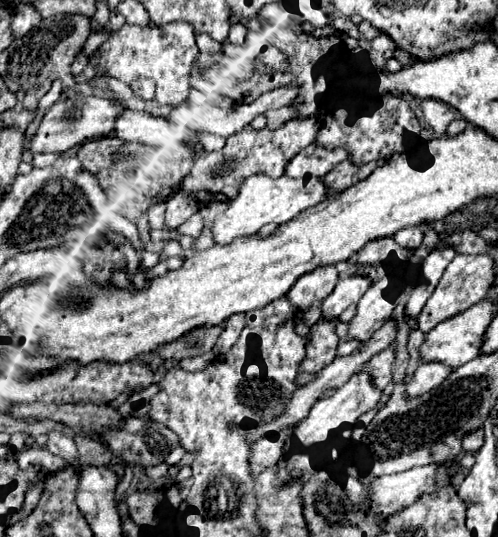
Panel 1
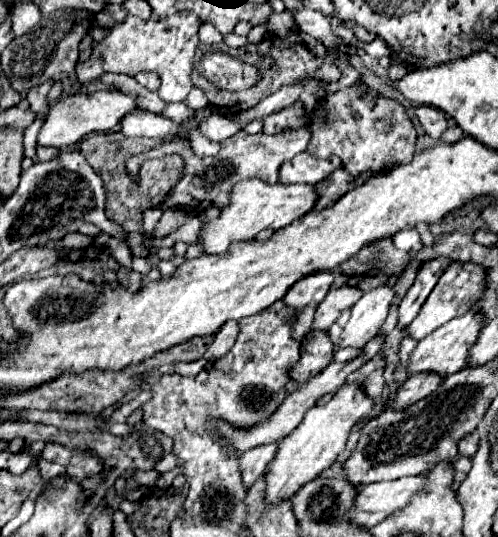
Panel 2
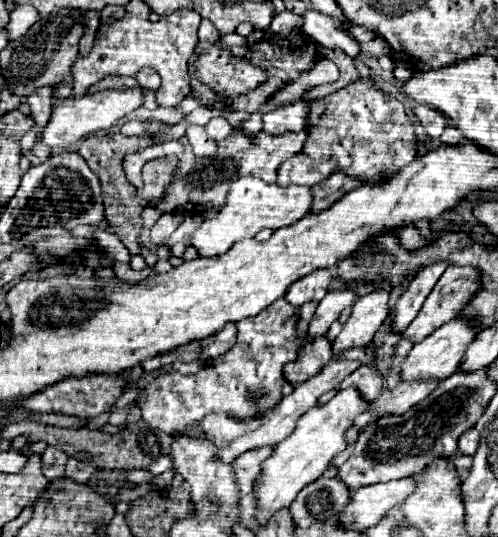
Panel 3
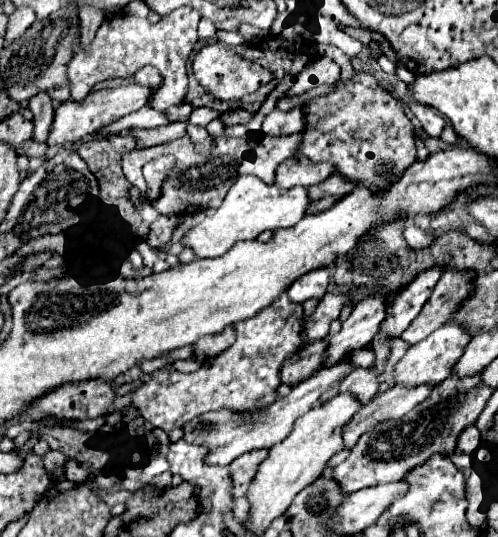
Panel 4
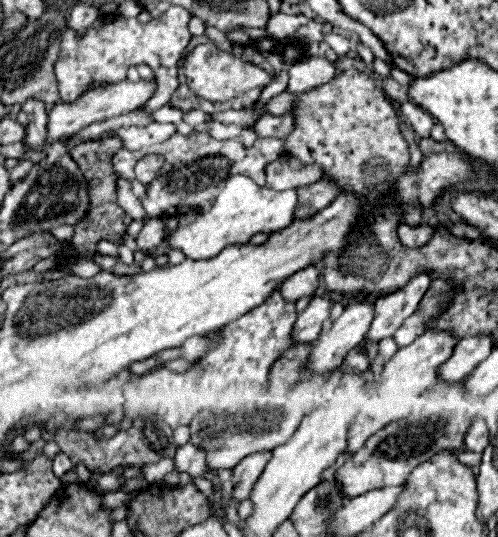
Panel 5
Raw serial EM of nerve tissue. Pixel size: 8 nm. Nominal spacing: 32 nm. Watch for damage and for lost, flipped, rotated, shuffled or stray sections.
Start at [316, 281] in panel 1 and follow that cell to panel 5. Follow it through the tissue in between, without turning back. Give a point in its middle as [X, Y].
[305, 284]

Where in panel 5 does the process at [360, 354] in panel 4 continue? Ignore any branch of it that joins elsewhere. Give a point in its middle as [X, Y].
[358, 361]

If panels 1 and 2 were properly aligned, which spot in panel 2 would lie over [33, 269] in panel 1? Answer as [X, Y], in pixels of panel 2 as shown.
[37, 263]

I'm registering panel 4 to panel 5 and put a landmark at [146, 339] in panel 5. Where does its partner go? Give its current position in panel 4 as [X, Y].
[154, 339]

